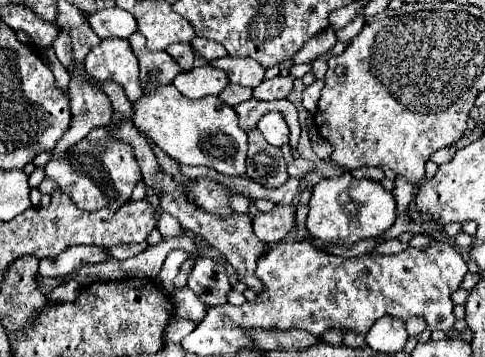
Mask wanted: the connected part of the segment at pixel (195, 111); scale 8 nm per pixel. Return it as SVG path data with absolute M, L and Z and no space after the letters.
M161 85L151 93L143 93L141 99L133 103L133 125L145 133L155 147L183 165L203 165L223 175L247 177L247 133L239 127L235 109L219 97L187 99L175 89L175 85Z

